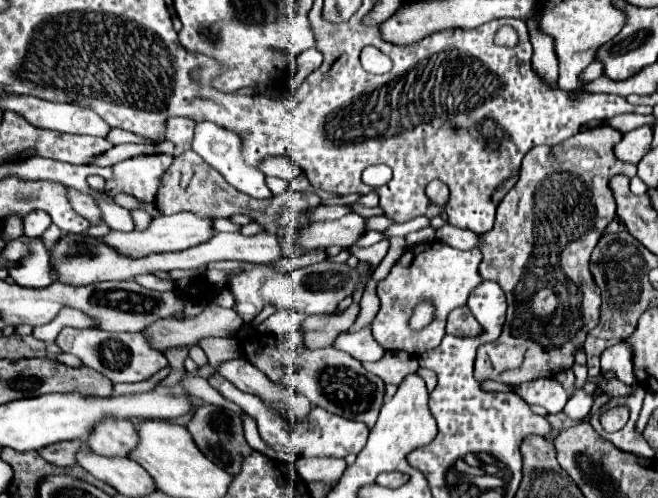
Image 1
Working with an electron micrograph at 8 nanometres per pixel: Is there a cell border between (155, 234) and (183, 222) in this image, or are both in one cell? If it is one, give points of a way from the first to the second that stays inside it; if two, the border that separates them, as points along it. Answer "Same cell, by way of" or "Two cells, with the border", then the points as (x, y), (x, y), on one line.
Same cell, by way of (169, 228)

